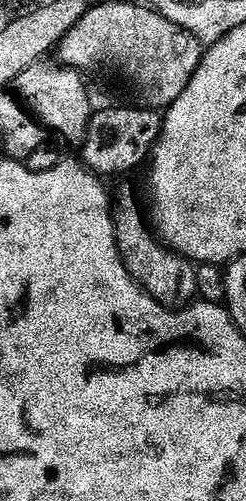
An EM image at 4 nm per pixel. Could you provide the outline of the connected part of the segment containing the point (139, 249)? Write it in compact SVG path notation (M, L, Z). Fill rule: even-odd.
M125 187L118 195L115 195L111 203L111 214L119 257L129 276L155 302L163 305L168 311L182 311L194 302L197 299L197 286L195 285L197 267L192 259L183 258L157 238L147 218L146 208L145 211L141 208L141 203L131 188Z

